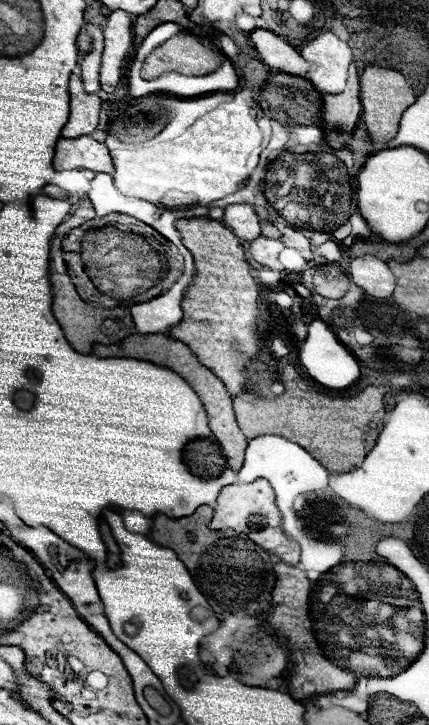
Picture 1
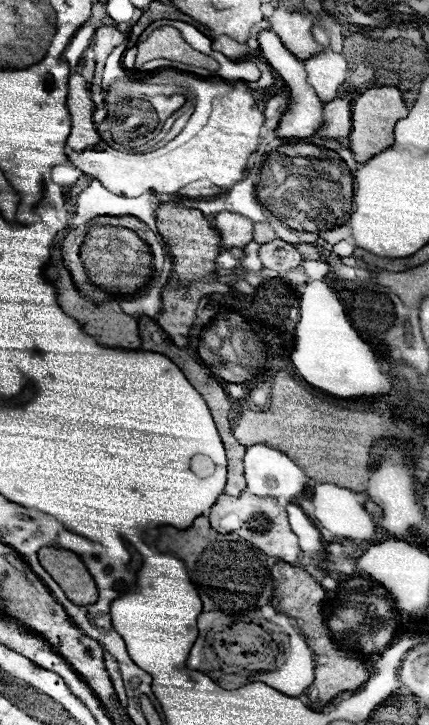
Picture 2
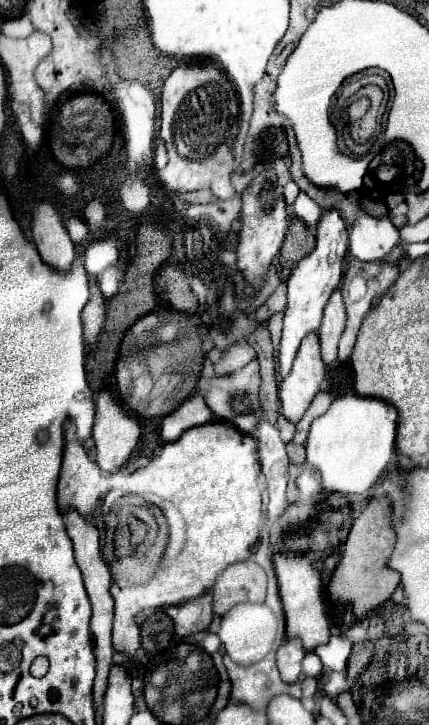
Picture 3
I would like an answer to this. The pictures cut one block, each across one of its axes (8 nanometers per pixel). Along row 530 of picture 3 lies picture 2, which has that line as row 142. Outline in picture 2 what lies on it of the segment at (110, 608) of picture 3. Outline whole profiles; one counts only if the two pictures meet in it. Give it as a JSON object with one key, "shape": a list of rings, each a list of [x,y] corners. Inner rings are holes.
{"shape":[[[72,74],[68,82],[68,110],[72,116],[72,132],[68,146],[76,152],[94,148],[100,142],[96,126],[92,122],[94,102],[90,100],[88,82],[80,74]]]}

